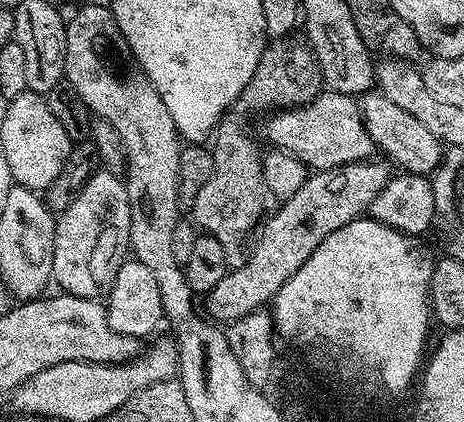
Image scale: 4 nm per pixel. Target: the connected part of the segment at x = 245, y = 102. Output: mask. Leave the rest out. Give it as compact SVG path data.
M275 39L264 48L261 59L257 63L257 71L253 71L253 79L241 91L241 95L236 99L233 111L228 112L220 120L213 133L213 175L205 187L197 194L197 199L193 207L189 210L189 217L192 222L206 236L217 239L221 247L225 247L225 259L231 269L239 269L251 258L251 250L259 241L259 234L269 223L269 219L275 214L277 202L273 191L269 191L269 183L265 183L265 171L263 170L263 153L259 145L250 137L243 133L243 128L247 125L247 117L254 113L266 114L268 111L278 111L281 109L296 109L298 105L308 105L318 93L324 92L323 76L321 67L313 55L310 45L302 40L296 39Z

